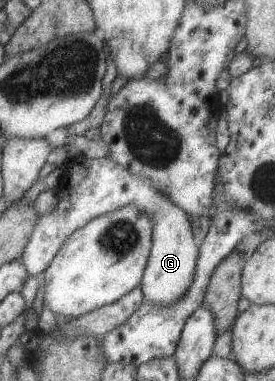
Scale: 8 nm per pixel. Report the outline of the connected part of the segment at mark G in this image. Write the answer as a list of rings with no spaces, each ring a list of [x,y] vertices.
[[[71,157],[62,171],[54,188],[58,202],[46,214],[40,215],[20,257],[26,272],[37,275],[46,270],[70,233],[89,220],[106,212],[114,212],[120,206],[134,204],[152,222],[151,248],[139,284],[143,300],[150,300],[158,306],[168,306],[182,298],[194,278],[198,254],[186,212],[172,204],[164,194],[156,192],[148,178],[132,176],[126,168],[114,164],[106,157],[97,159]]]

